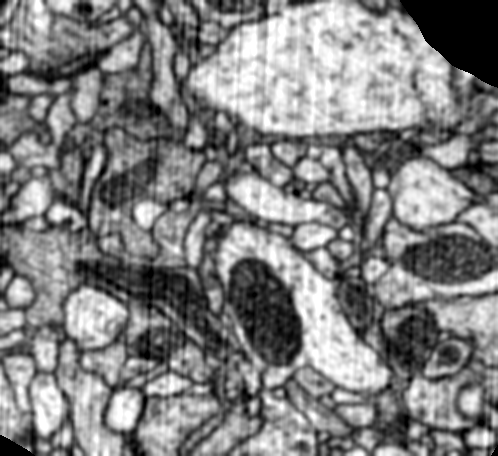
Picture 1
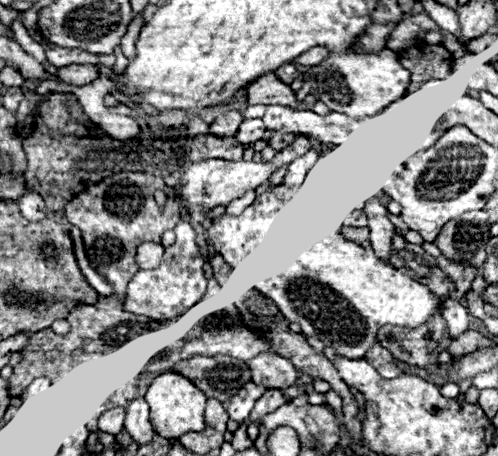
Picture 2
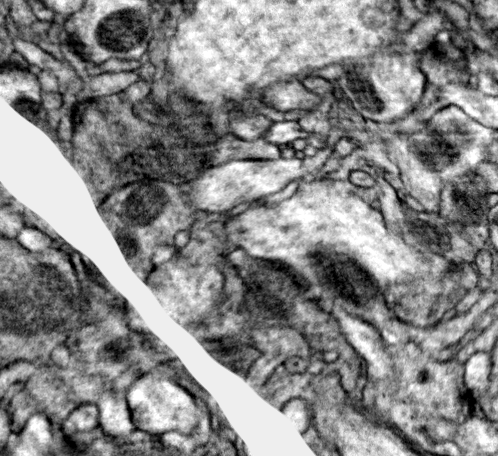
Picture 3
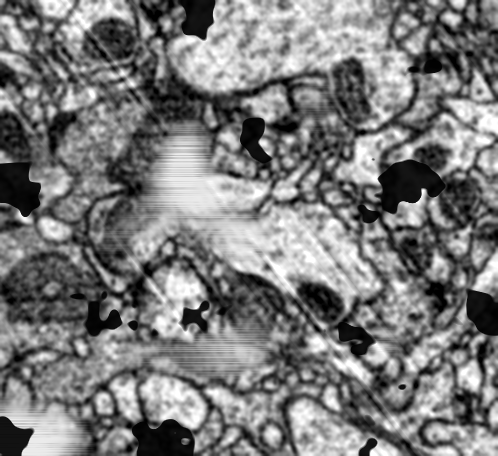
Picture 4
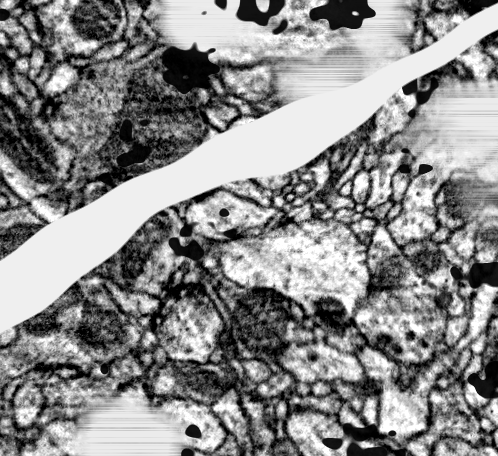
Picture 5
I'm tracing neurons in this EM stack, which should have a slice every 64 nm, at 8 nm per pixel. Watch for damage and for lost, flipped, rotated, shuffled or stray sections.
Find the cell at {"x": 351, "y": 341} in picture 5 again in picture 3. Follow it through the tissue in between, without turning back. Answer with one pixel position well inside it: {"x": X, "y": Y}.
{"x": 379, "y": 315}

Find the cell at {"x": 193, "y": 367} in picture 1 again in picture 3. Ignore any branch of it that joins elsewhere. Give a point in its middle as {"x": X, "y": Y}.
{"x": 272, "y": 341}

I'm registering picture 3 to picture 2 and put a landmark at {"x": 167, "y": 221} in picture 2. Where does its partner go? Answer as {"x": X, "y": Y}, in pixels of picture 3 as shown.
{"x": 182, "y": 223}

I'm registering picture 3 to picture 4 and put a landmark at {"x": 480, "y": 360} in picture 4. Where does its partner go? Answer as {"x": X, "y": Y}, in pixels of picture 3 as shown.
{"x": 494, "y": 349}

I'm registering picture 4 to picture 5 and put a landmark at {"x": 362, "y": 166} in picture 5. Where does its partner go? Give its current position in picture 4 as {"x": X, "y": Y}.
{"x": 349, "y": 144}

